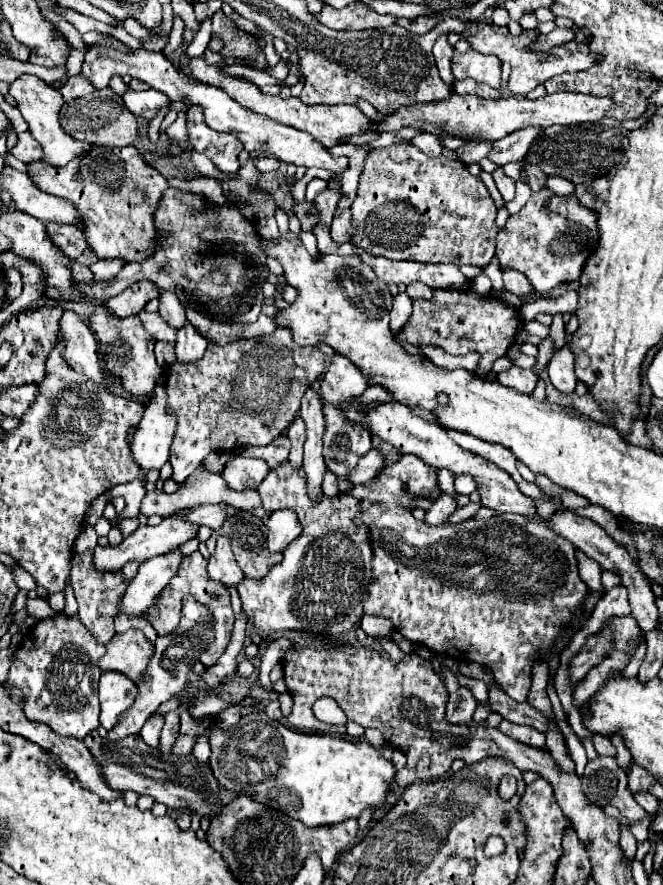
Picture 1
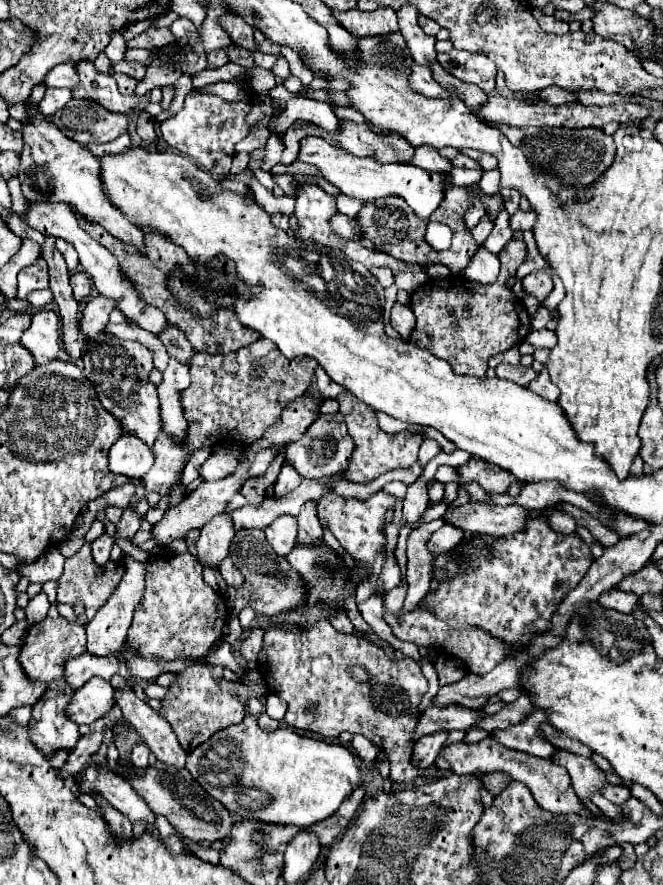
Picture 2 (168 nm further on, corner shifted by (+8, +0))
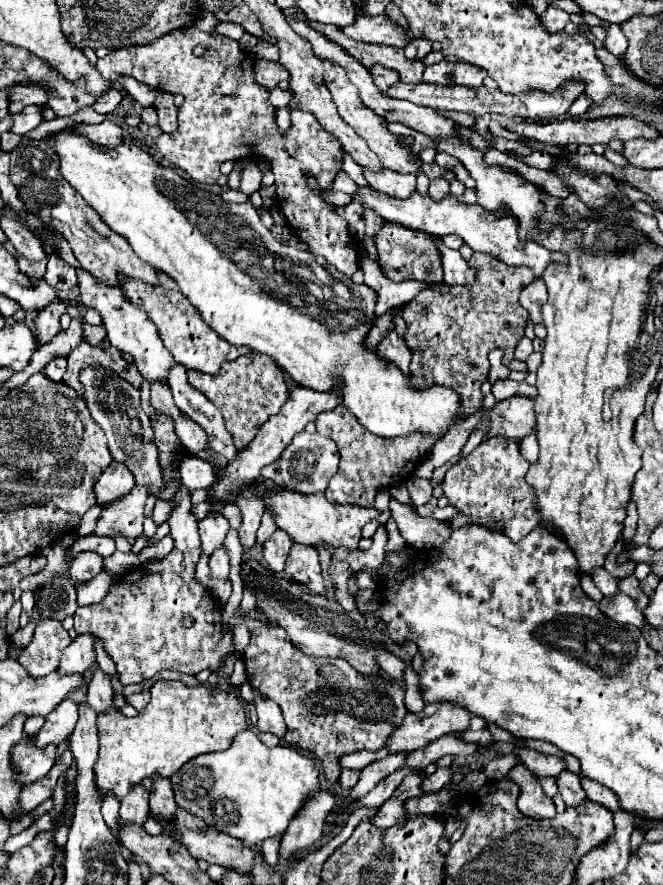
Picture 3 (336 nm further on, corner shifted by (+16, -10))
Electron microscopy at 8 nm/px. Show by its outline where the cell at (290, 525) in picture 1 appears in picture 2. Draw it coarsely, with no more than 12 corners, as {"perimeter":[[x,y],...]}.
{"perimeter":[[280,516],[266,530],[278,556],[296,544],[296,518]]}

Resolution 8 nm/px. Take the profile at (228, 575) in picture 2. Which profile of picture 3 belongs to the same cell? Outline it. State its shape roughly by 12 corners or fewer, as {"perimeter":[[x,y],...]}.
{"perimeter":[[224,548],[210,556],[212,578],[228,580],[230,564]]}

